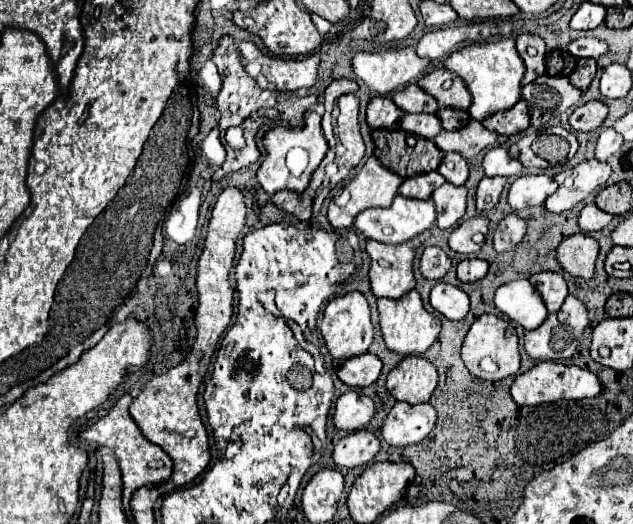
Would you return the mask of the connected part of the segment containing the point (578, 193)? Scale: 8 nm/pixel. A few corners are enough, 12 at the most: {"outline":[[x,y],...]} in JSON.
{"outline":[[598,159],[554,175],[560,187],[544,205],[568,211],[606,185],[612,169]]}

